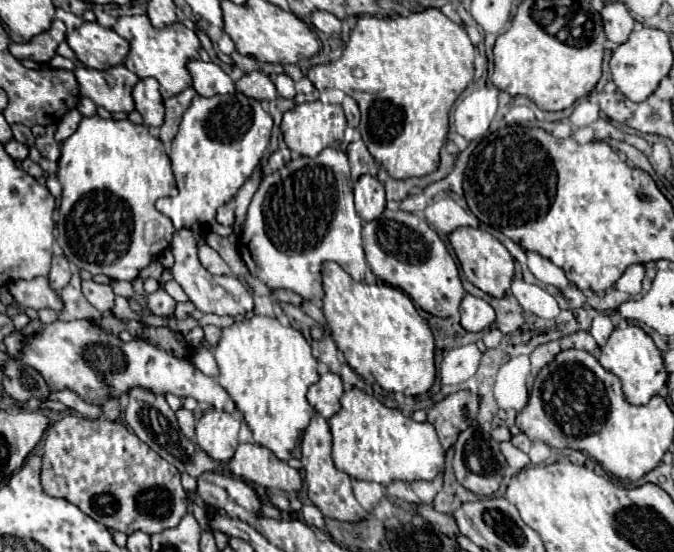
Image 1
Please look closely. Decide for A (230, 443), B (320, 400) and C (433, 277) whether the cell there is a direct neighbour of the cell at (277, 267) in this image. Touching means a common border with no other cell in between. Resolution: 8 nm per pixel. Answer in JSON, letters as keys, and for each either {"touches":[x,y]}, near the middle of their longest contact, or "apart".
{"A":"apart","B":"apart","C":{"touches":[363,248]}}

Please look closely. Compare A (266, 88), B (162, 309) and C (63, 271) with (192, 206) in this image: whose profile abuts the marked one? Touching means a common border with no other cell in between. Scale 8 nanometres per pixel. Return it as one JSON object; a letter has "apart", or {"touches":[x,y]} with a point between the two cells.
{"A":{"touches":[249,96]},"B":"apart","C":"apart"}

